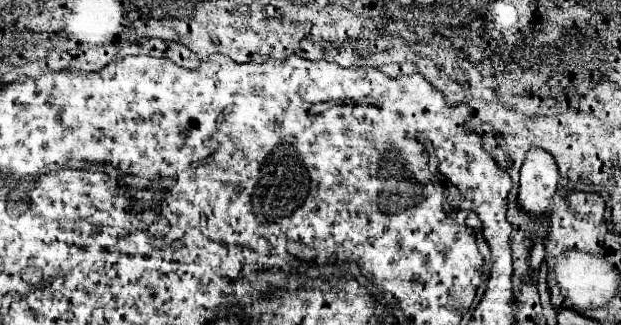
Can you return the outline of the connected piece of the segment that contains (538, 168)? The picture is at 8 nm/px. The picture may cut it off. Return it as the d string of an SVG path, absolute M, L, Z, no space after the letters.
M531 149L521 167L521 185L517 195L519 209L535 221L545 221L557 181L559 173L553 157L541 153L541 149Z

